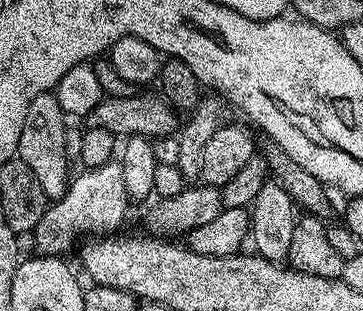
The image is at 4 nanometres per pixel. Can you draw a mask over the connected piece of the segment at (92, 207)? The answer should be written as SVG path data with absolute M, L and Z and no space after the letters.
M112 160L101 164L92 170L80 169L80 174L70 179L67 183L67 191L62 198L54 199L53 204L48 205L46 212L41 216L41 220L35 225L33 237L35 237L35 246L40 255L43 256L63 256L63 253L75 242L78 234L87 234L83 236L101 236L106 232L115 232L120 229L123 217L127 214L129 199L125 192L125 179L121 177L121 164L117 160Z

